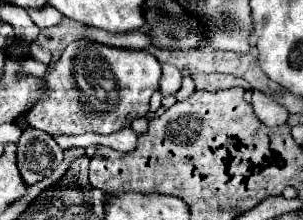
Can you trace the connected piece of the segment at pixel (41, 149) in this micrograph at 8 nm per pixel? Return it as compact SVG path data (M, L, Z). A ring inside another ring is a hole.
M39 129L23 131L17 143L17 167L27 185L49 177L63 161L63 149L55 139Z

